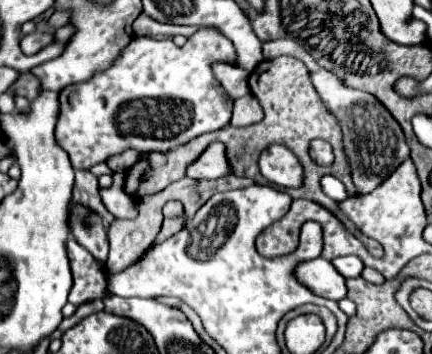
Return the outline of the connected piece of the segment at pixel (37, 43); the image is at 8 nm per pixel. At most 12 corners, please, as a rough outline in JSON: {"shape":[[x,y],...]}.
{"shape":[[53,33],[21,37],[21,51],[33,55],[49,43]]}

